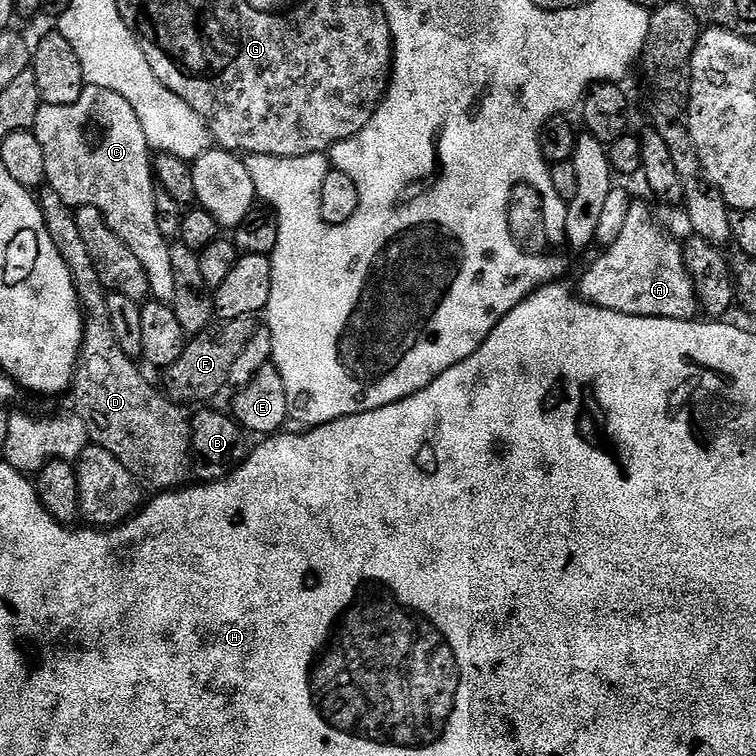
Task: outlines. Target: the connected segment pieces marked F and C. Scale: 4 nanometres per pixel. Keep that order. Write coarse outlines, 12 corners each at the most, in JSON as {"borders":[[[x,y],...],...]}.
{"borders":[[[253,317],[213,323],[185,343],[162,388],[181,405],[212,400],[256,333]],[[85,87],[41,103],[46,184],[94,206],[151,295],[174,298],[154,156],[134,106]]]}

